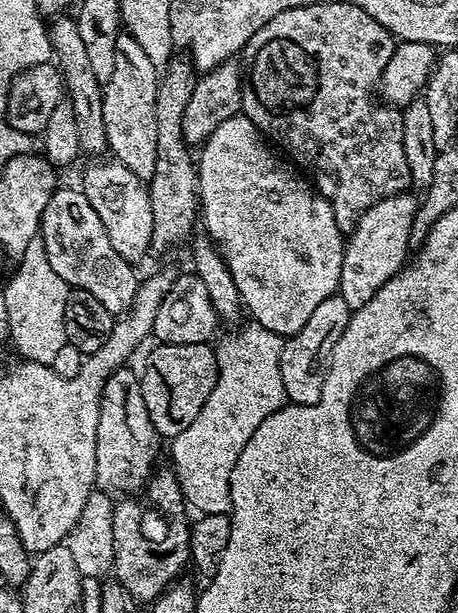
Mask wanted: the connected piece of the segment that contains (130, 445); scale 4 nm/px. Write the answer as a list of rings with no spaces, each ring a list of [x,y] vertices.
[[[130,366],[118,367],[105,381],[99,402],[97,421],[97,453],[95,454],[95,487],[103,491],[139,493],[144,490],[156,470],[155,458],[159,455],[161,436],[155,432],[153,421],[149,421],[149,409],[145,409],[145,397],[141,397],[140,376],[130,371]]]

